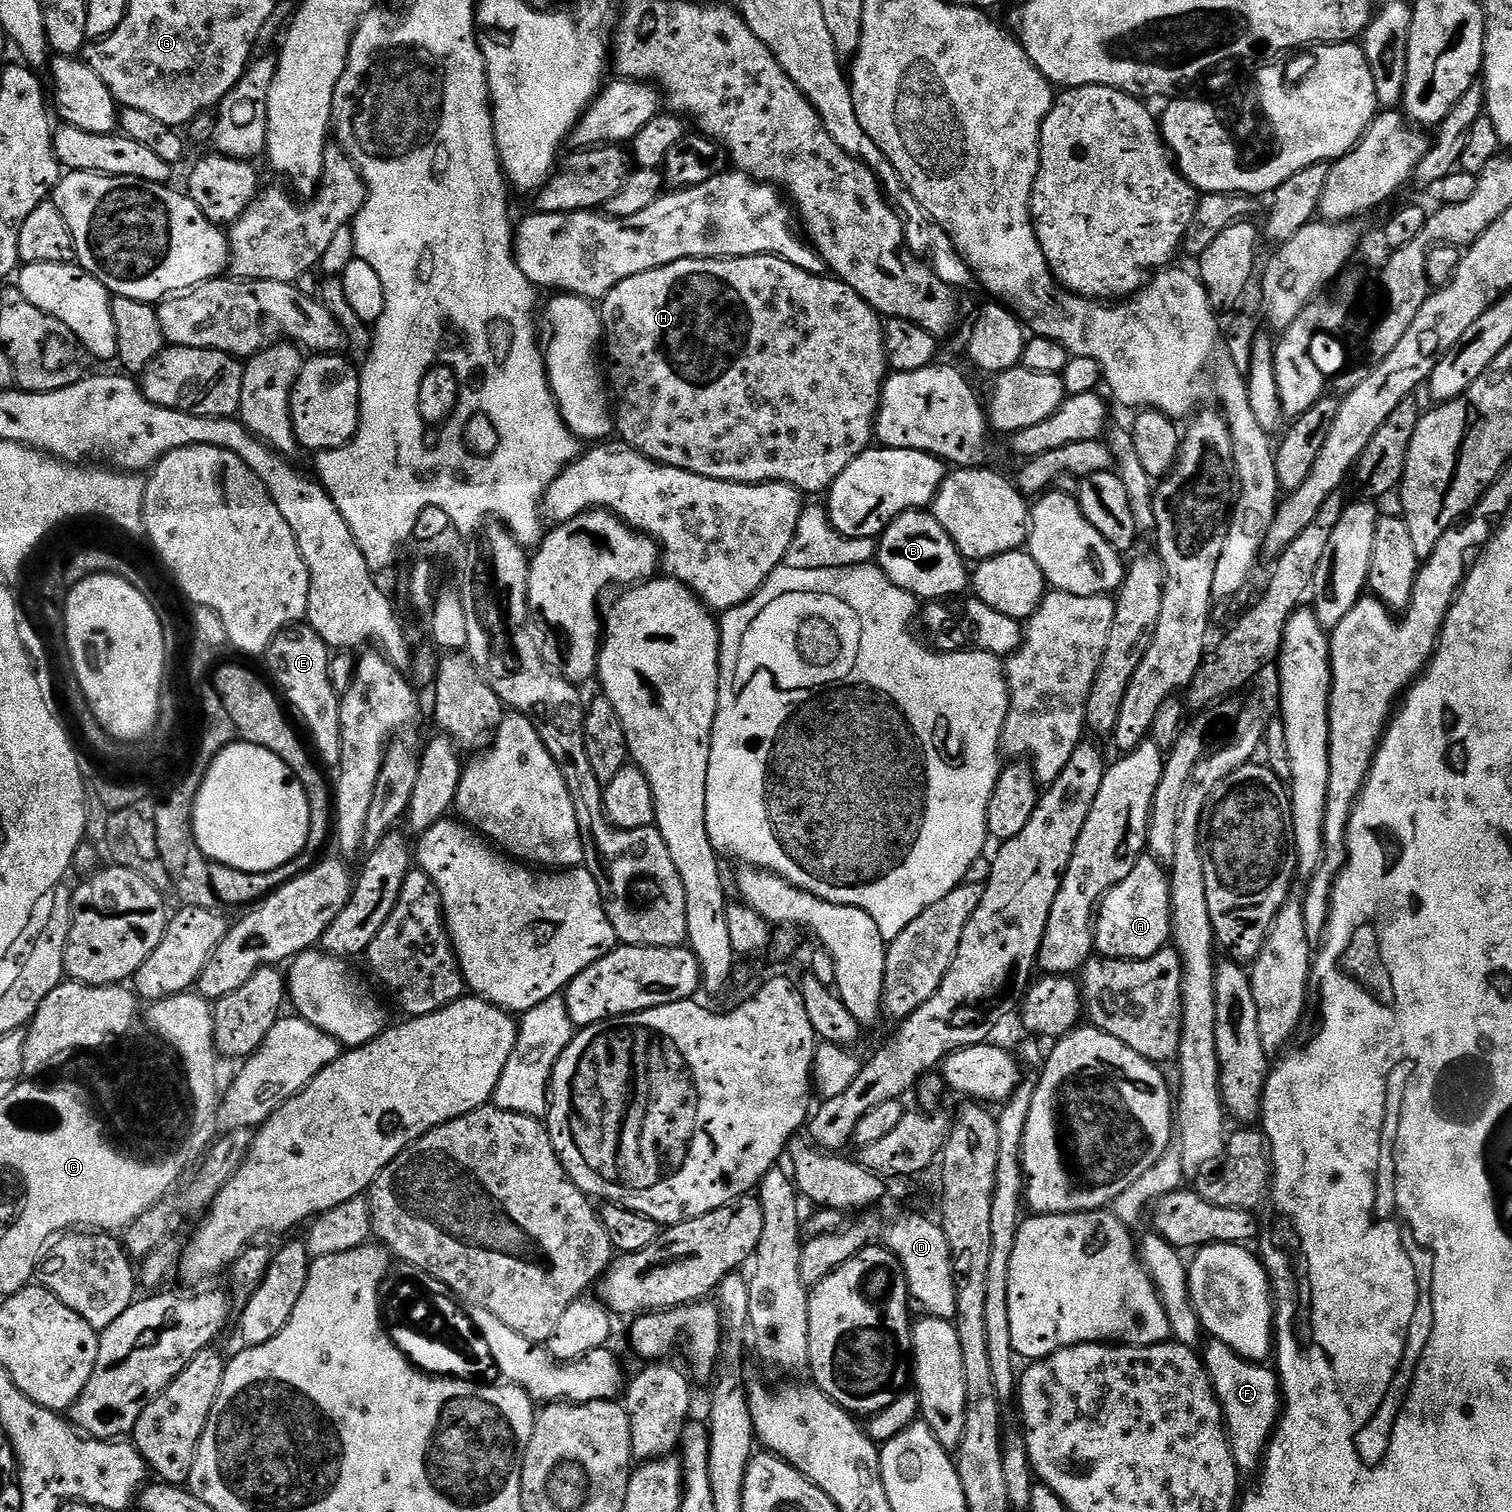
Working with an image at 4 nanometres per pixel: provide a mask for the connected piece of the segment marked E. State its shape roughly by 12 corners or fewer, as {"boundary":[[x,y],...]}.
{"boundary":[[307,623],[268,647],[282,696],[319,763],[342,758],[341,693],[328,643]]}

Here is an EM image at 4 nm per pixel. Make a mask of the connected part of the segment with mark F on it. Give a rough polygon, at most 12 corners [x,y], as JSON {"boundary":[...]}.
{"boundary":[[1221,1340],[1202,1361],[1234,1462],[1255,1473],[1282,1415],[1271,1367]]}

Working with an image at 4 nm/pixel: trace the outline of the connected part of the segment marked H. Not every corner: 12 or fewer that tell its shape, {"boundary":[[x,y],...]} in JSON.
{"boundary":[[781,256],[598,308],[619,439],[827,493],[873,443],[884,325]]}

